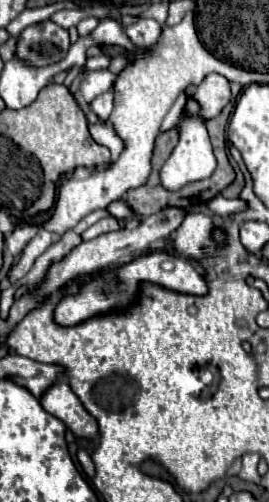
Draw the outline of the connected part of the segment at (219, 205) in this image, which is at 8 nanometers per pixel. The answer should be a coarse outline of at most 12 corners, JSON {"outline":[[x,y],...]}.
{"outline":[[221,194],[209,202],[215,214],[235,214],[247,208],[239,198],[227,200]]}

